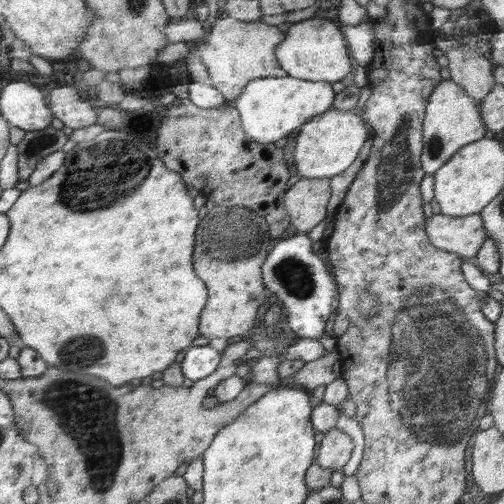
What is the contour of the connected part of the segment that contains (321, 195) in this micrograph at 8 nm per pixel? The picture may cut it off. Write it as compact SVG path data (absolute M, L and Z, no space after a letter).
M300 178L286 192L284 204L297 233L308 234L326 216L330 200L330 179Z

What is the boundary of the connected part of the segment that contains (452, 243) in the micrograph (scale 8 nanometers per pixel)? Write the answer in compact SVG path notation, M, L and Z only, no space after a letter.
M435 214L425 220L424 229L439 249L466 259L476 256L488 237L479 214L461 217Z

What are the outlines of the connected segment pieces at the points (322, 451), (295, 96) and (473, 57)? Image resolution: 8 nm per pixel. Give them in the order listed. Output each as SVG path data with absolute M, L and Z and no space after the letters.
M336 427L325 433L318 448L318 464L322 467L330 467L333 470L342 469L350 460L354 448L354 441L349 433L342 432Z
M286 75L284 77L258 78L242 96L237 98L238 110L241 112L242 128L246 134L259 143L276 142L277 140L286 140L287 136L295 136L300 132L303 124L308 124L309 120L316 119L317 116L324 114L330 109L334 109L334 100L338 100L338 93L342 88L340 85L324 81L313 82L310 80L301 80L297 77Z
M469 45L458 46L446 52L450 79L474 99L484 99L494 88L492 64L484 56L476 54Z

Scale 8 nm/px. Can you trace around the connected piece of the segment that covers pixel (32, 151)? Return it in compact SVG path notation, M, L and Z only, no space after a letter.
M54 126L27 132L23 141L18 144L18 149L21 150L21 181L29 181L38 165L48 156L62 151L68 139L69 136L63 129Z

